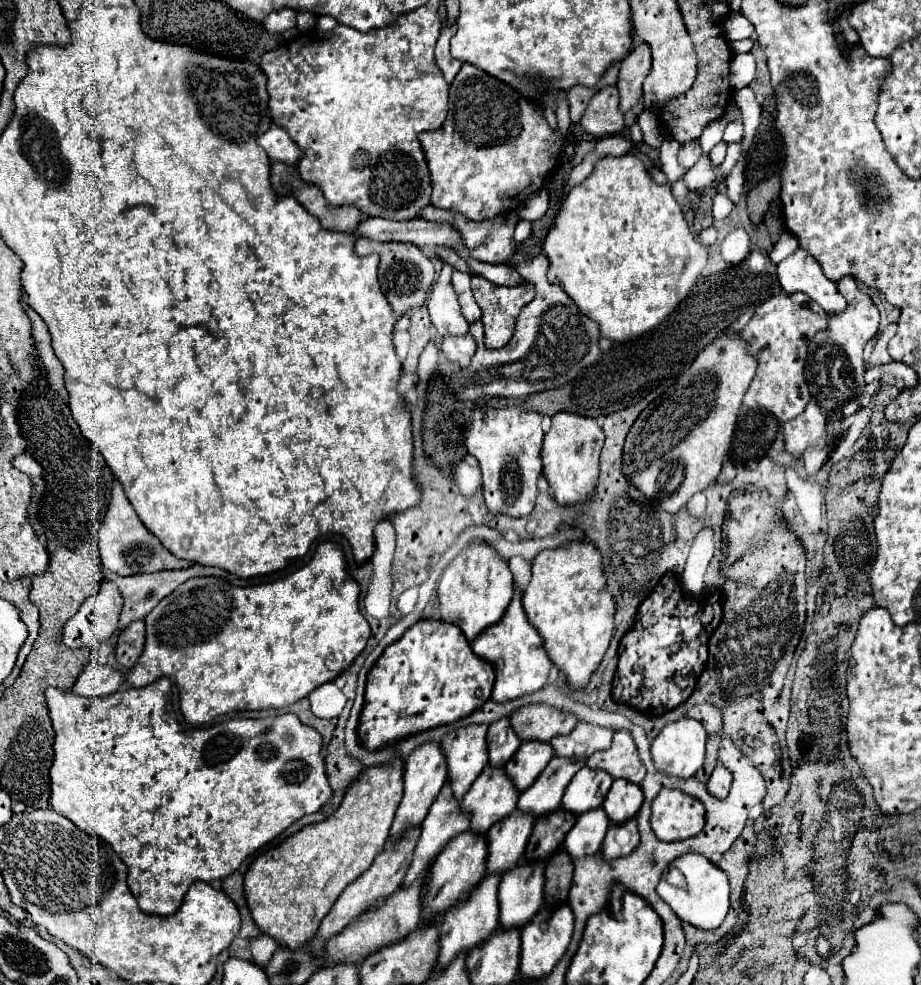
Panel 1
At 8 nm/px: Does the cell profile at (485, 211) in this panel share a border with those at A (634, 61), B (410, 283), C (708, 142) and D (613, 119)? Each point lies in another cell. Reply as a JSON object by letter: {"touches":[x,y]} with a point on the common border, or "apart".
{"A":{"touches":[618,72]},"B":"apart","C":"apart","D":{"touches":[591,97]}}

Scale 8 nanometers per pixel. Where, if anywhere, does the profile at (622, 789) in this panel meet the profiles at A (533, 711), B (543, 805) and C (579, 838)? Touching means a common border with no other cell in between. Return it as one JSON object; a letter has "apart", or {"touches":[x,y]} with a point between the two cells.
{"A":"apart","B":"apart","C":{"touches":[606,815]}}

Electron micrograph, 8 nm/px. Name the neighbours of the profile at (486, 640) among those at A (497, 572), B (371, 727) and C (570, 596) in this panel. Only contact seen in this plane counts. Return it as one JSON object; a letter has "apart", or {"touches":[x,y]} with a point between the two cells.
{"A":{"touches":[497,621]},"B":{"touches":[490,665]},"C":{"touches":[535,629]}}

